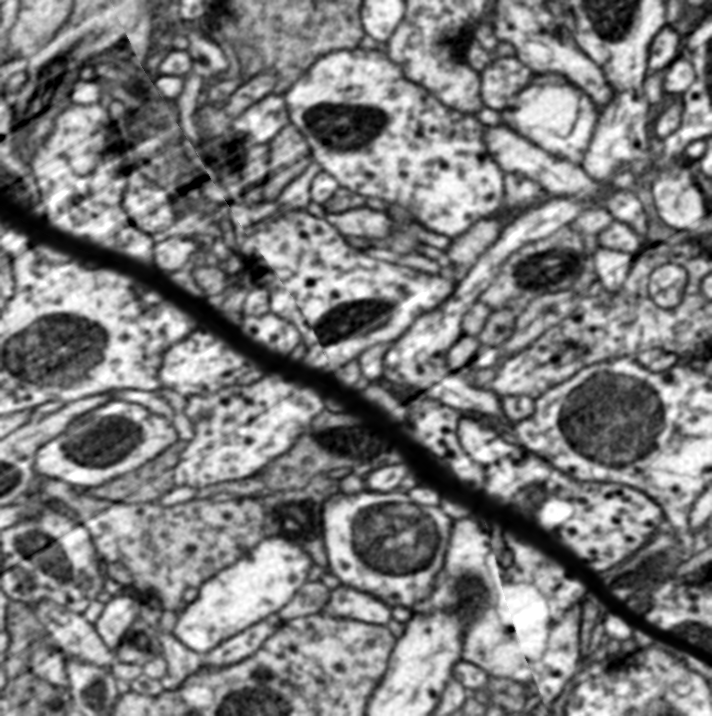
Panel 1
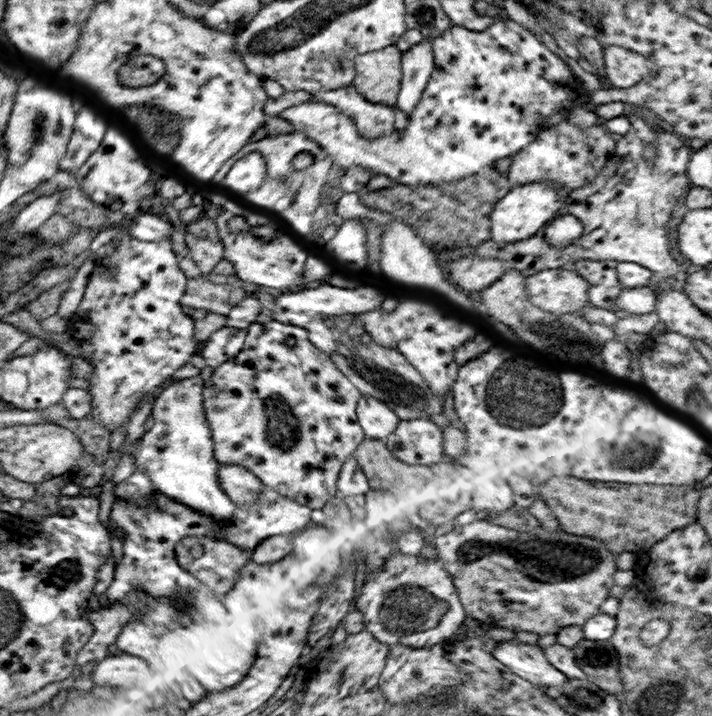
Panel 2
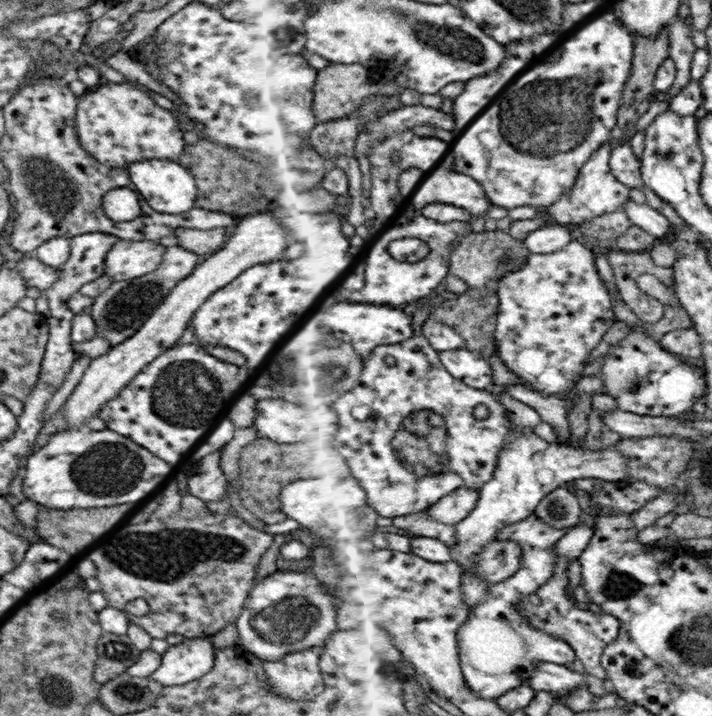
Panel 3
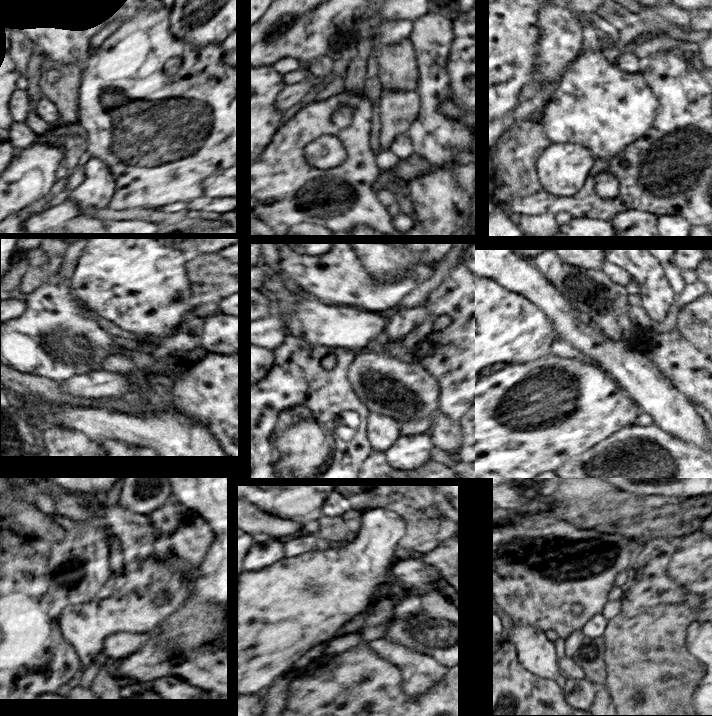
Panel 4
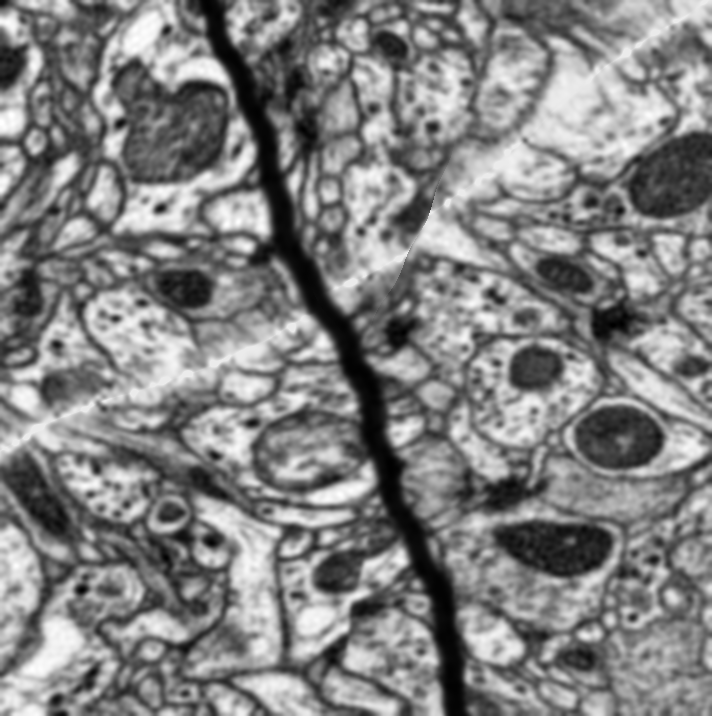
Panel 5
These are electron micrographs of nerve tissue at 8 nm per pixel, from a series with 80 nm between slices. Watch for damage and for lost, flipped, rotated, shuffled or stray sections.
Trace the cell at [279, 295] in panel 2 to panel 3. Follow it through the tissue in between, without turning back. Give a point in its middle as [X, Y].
[367, 326]

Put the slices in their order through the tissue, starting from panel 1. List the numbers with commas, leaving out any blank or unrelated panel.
1, 5, 4, 3, 2

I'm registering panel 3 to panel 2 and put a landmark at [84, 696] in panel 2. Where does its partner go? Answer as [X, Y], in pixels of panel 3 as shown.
[607, 713]

